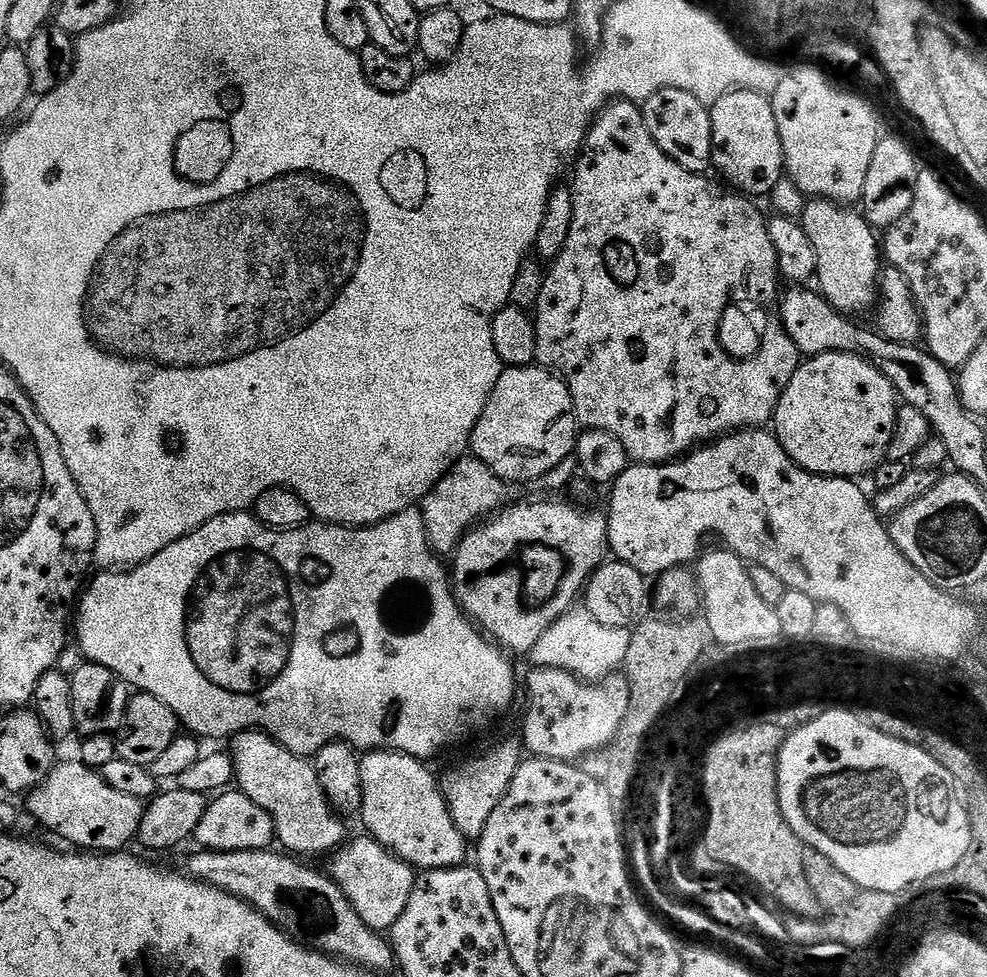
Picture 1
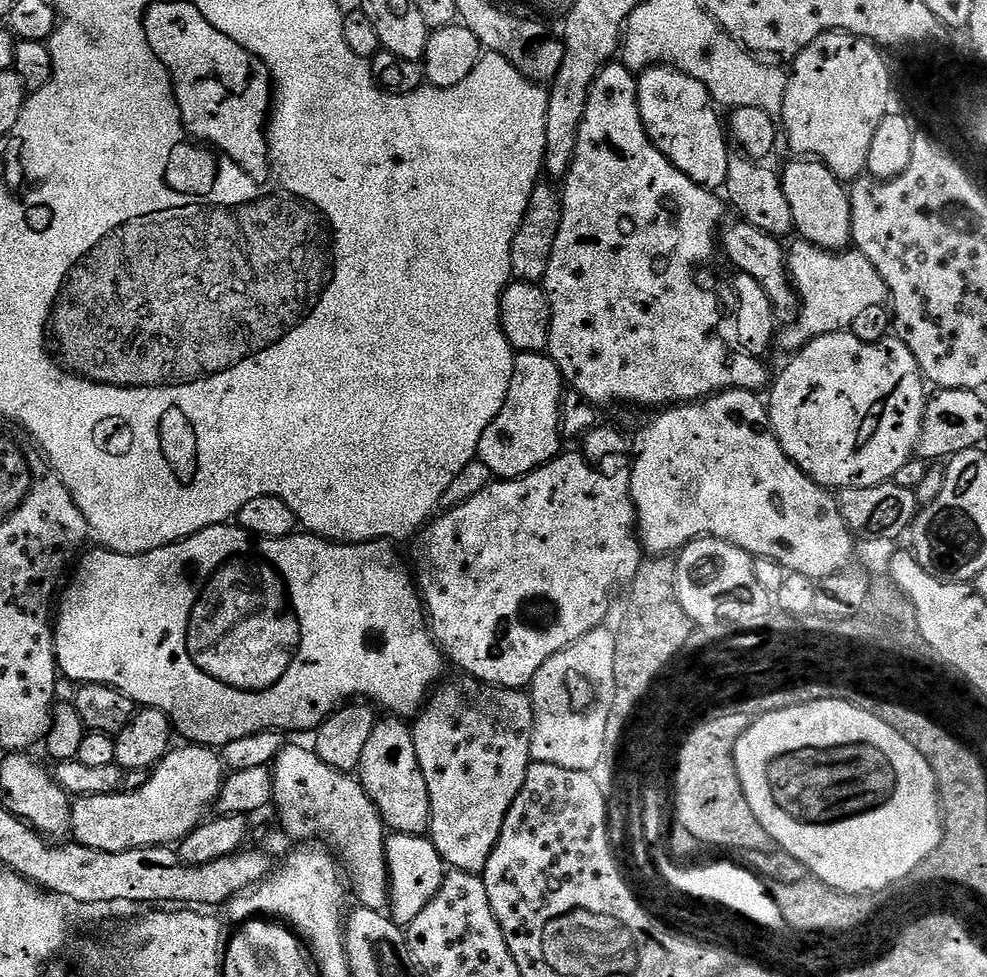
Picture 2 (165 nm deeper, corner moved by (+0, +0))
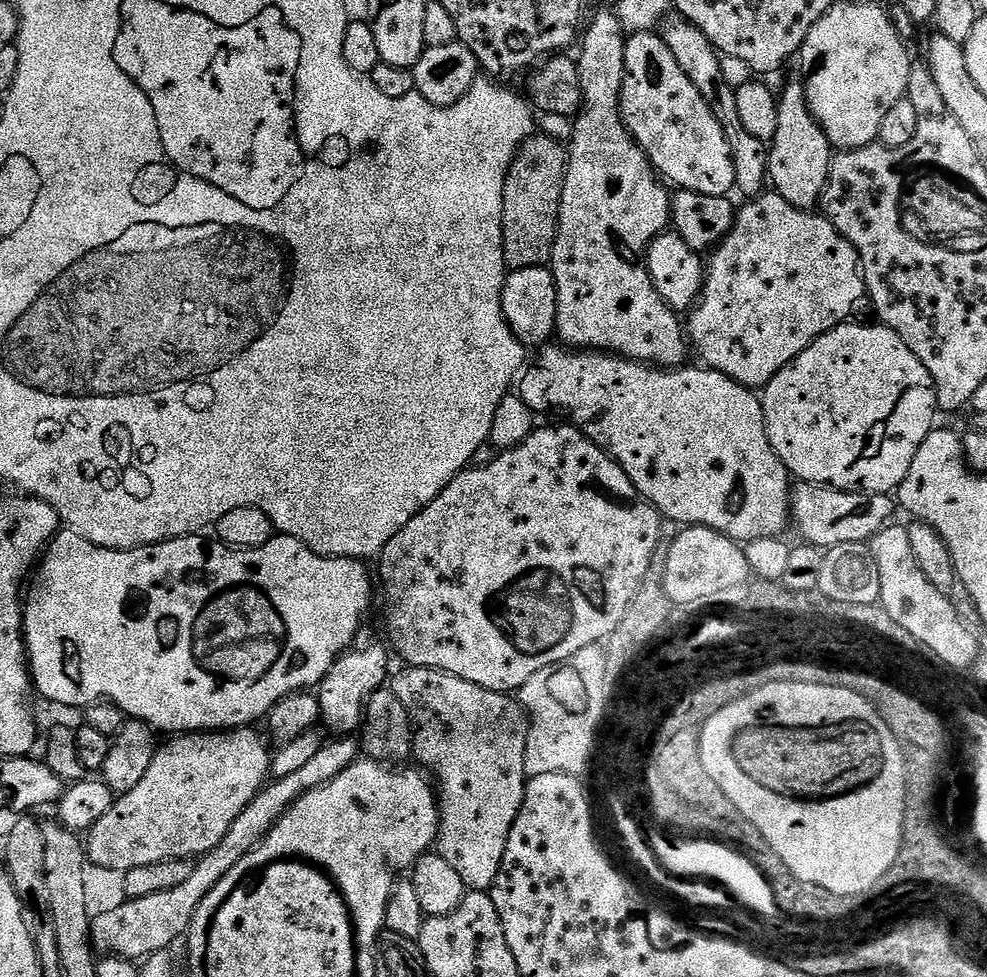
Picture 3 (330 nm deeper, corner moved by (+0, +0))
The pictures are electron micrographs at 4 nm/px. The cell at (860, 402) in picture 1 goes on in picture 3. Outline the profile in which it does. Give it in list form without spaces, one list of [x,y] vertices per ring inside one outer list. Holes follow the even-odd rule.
[[[879,322],[852,323],[842,323],[834,330],[819,336],[810,347],[802,350],[802,354],[798,354],[798,358],[794,358],[794,362],[790,362],[785,368],[778,370],[778,374],[774,374],[774,378],[770,378],[768,385],[762,389],[766,430],[770,438],[770,446],[774,446],[778,458],[788,467],[789,473],[797,481],[806,484],[822,484],[830,488],[838,488],[842,492],[892,494],[899,489],[906,474],[910,474],[910,462],[914,462],[914,454],[918,454],[918,446],[922,446],[922,442],[926,442],[926,438],[932,433],[934,425],[937,423],[937,421],[935,422],[936,416],[938,417],[936,384],[930,378],[926,366],[922,366],[922,362],[918,362],[918,358],[914,358],[910,346],[906,346],[906,342],[902,342],[902,338],[898,338],[898,334],[894,330],[884,327]]]

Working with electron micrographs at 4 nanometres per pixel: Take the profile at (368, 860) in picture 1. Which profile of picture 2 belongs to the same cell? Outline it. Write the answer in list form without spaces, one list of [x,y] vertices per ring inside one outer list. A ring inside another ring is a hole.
[[[392,832],[384,842],[384,857],[388,863],[390,915],[394,923],[407,926],[430,906],[430,898],[438,894],[446,875],[446,865],[427,835]]]

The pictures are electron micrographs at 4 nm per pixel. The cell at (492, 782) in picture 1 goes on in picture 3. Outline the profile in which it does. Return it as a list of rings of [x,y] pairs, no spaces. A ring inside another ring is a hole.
[[[404,666],[401,669],[397,676],[395,673],[390,687],[398,694],[402,706],[406,706],[412,723],[415,763],[431,773],[438,785],[440,829],[435,851],[461,876],[465,889],[488,892],[494,878],[498,878],[498,866],[502,866],[502,854],[506,854],[506,838],[510,838],[514,818],[518,818],[518,810],[522,810],[524,786],[530,779],[526,770],[528,714],[519,699],[486,690],[474,682],[466,682],[466,678],[429,668]]]

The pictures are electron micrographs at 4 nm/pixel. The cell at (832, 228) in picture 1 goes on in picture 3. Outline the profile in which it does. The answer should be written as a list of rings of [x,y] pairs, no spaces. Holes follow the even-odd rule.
[[[799,79],[792,80],[784,89],[779,89],[778,130],[770,141],[768,150],[768,178],[771,187],[790,206],[805,210],[815,209],[824,199],[824,188],[832,165],[834,149],[826,138],[822,126],[814,118],[808,105],[806,90]]]

